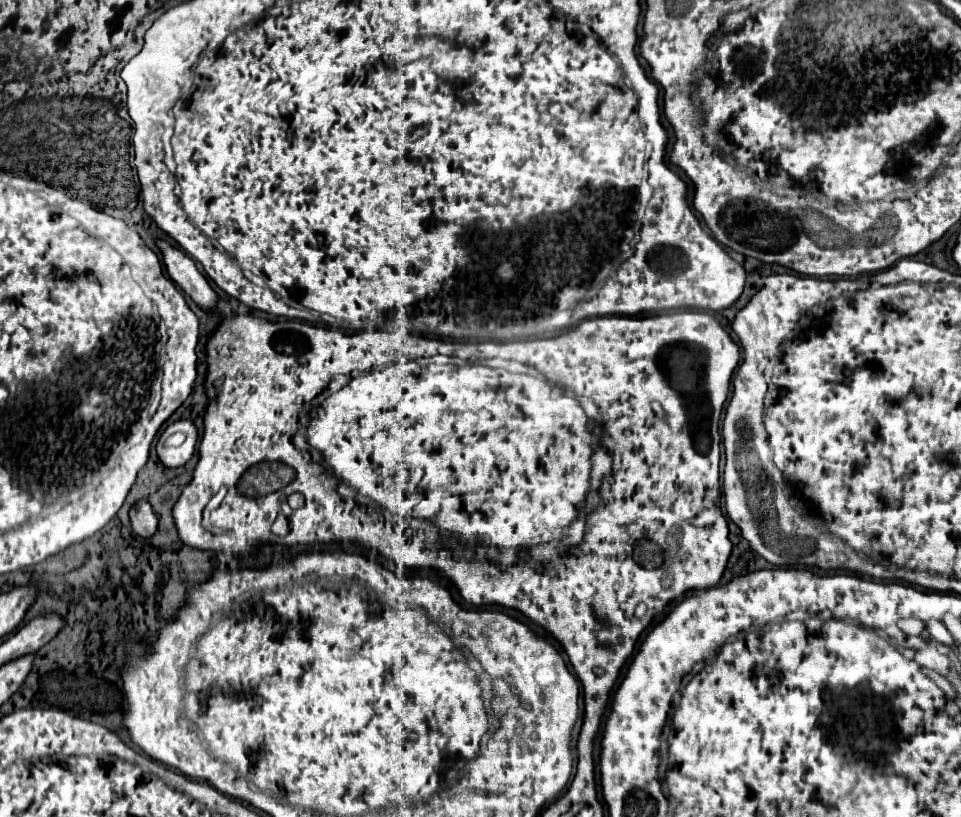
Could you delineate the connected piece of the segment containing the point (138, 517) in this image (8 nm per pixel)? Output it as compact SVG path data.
M138 500L130 508L130 522L132 530L144 538L150 538L158 528L158 518L152 512L152 506L146 500Z

